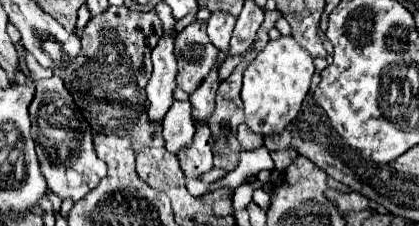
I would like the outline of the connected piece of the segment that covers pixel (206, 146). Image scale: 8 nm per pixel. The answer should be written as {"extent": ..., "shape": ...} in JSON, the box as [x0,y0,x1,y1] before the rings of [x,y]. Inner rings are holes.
{"extent":[178,125,214,179],"shape":[[[206,125],[196,127],[196,135],[194,135],[194,143],[188,145],[184,151],[178,153],[180,159],[180,167],[184,171],[186,177],[194,177],[200,179],[200,175],[208,173],[210,169],[214,169],[214,153],[212,153],[212,135],[210,129]]]}

